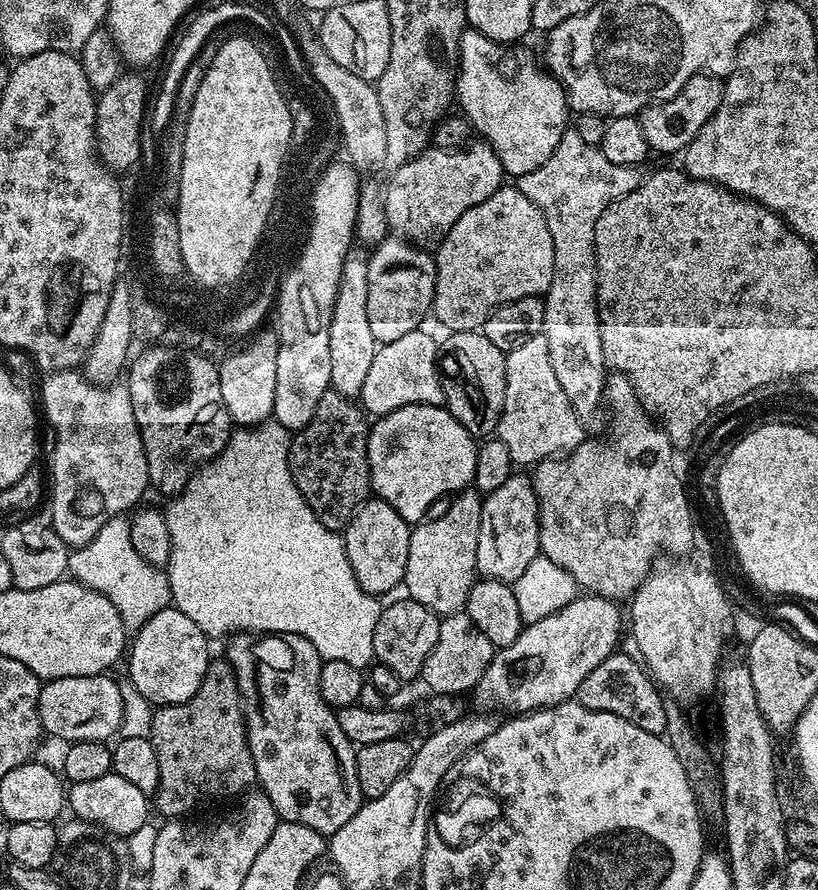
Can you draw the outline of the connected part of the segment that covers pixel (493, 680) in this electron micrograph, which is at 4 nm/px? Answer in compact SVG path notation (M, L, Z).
M580 594L575 600L562 606L562 610L542 618L542 622L527 625L510 646L493 651L490 666L486 666L486 674L482 674L474 689L475 707L480 710L495 710L500 714L523 714L573 699L590 670L606 662L606 658L617 651L619 644L616 643L620 640L620 608L617 601L607 600L604 596Z

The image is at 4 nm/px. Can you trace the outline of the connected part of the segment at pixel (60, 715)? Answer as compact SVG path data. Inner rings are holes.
M103 674L90 677L54 678L47 681L41 687L38 698L38 714L45 733L49 737L57 736L58 739L64 740L63 742L111 741L121 731L120 723L124 720L124 692L110 677L111 675Z

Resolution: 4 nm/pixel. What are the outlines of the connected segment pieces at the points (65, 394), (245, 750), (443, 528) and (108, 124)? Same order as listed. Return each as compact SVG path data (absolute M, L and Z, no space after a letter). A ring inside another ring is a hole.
M76 370L50 372L43 379L44 385L40 388L40 396L44 399L44 412L48 415L48 424L56 431L56 441L52 444L52 476L50 472L50 500L52 496L52 517L50 517L50 523L52 529L58 534L58 538L62 538L62 542L66 542L69 549L81 548L95 538L98 530L102 530L102 526L106 526L106 522L110 522L116 516L124 516L128 512L126 511L127 508L130 508L129 510L135 509L141 503L139 500L143 498L144 491L149 491L148 463L146 462L146 454L142 446L140 427L137 426L136 419L134 418L134 406L130 402L130 390L127 383L113 382L107 386L94 384Z
M213 659L209 663L194 698L157 707L153 712L156 713L152 716L150 739L154 754L158 754L160 779L154 793L154 808L164 818L187 817L187 812L207 800L239 797L257 783L244 725L244 703L240 701L236 675L227 659Z
M465 490L437 520L425 519L410 534L410 554L406 554L403 587L411 599L422 602L431 612L443 618L461 611L468 603L472 585L478 579L478 530L482 530L481 493Z
M128 70L119 75L110 87L99 93L96 102L96 146L98 155L105 165L112 170L128 168L132 163L141 159L140 134L144 129L146 105L150 100L148 84L140 76L135 76L135 71Z

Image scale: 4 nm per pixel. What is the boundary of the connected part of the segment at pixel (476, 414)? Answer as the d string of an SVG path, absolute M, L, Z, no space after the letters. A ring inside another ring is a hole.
M483 331L475 332L454 332L451 333L452 339L452 357L445 363L442 368L442 379L444 381L444 404L449 414L458 418L462 426L470 435L477 438L483 436L492 436L496 431L500 415L502 414L502 402L506 398L506 353L498 350L490 338L484 336Z

